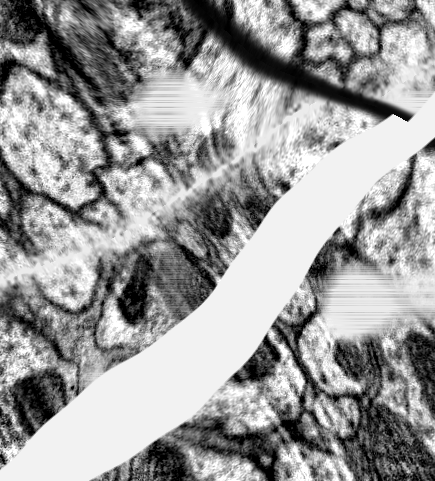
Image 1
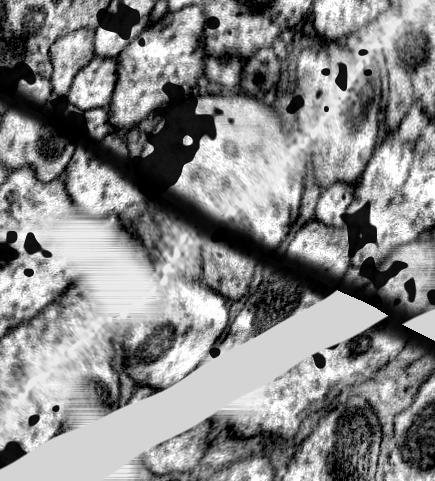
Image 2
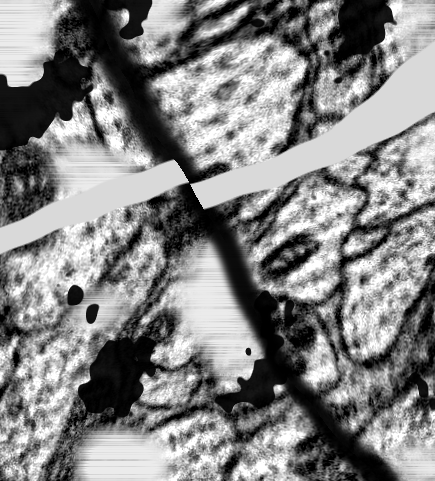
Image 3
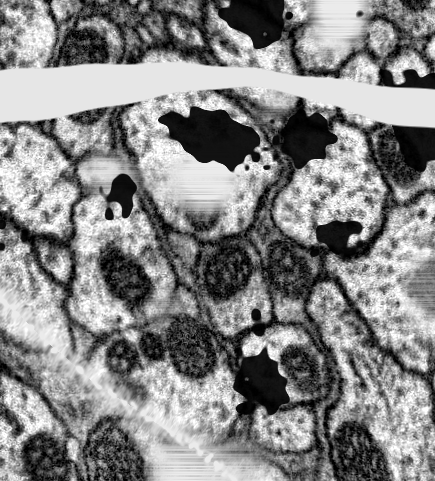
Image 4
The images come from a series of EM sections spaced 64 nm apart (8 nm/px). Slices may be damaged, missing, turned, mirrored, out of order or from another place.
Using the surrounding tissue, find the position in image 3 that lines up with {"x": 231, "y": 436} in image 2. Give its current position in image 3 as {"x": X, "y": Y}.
{"x": 203, "y": 391}

